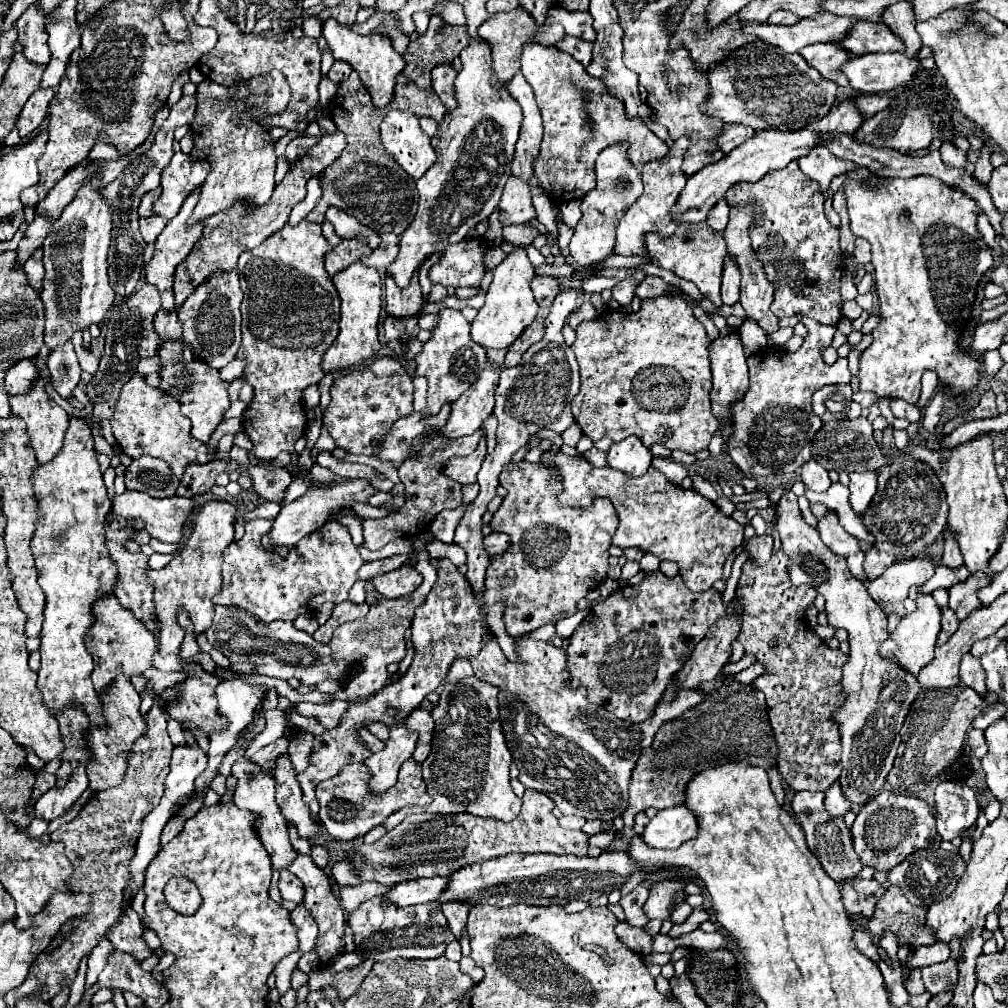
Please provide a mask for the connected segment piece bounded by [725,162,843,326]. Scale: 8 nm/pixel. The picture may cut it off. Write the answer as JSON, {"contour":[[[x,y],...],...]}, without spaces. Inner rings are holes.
{"contour":[[[797,162],[767,174],[759,182],[739,182],[725,194],[727,202],[761,202],[761,220],[749,230],[751,244],[763,262],[767,280],[775,288],[775,316],[809,316],[821,324],[839,322],[839,280],[843,274],[843,254],[839,248],[839,228],[831,226],[823,212],[819,184],[805,176]]]}

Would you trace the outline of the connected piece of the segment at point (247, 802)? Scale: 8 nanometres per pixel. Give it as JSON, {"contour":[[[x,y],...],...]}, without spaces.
{"contour":[[[237,760],[233,766],[233,774],[237,776],[237,790],[235,790],[233,802],[239,808],[245,808],[245,810],[259,814],[259,838],[271,856],[273,868],[277,868],[277,870],[289,868],[289,864],[297,858],[297,852],[291,846],[291,840],[287,834],[287,822],[283,822],[283,816],[279,814],[279,806],[275,802],[275,780],[273,780],[273,776],[259,772],[259,768],[249,760]]]}

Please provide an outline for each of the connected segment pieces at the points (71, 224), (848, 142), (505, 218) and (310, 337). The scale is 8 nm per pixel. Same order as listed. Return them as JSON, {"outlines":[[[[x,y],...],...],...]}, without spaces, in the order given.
{"outlines":[[[[93,176],[73,198],[73,202],[63,210],[61,218],[55,220],[45,244],[43,244],[43,266],[45,266],[45,278],[43,278],[43,290],[41,300],[45,304],[45,344],[49,352],[53,352],[57,346],[63,346],[71,340],[73,332],[83,332],[91,324],[101,324],[105,320],[107,310],[113,306],[115,292],[109,284],[107,274],[107,248],[111,240],[111,208],[101,198],[101,182],[99,176]]],[[[839,136],[839,138],[827,138],[827,142],[823,142],[825,148],[829,148],[835,156],[841,156],[843,160],[851,160],[855,162],[857,166],[863,166],[863,168],[871,168],[873,172],[877,172],[879,176],[887,176],[887,178],[913,178],[918,175],[931,175],[941,182],[947,182],[947,186],[951,188],[961,188],[965,194],[969,194],[971,198],[975,198],[975,202],[983,208],[983,212],[987,214],[991,226],[995,228],[995,232],[1001,234],[999,230],[999,222],[1001,222],[1001,212],[995,210],[995,206],[991,204],[991,196],[989,196],[989,190],[987,185],[979,184],[975,182],[973,176],[965,174],[963,168],[949,168],[943,164],[941,156],[939,156],[939,150],[933,150],[931,154],[919,158],[919,156],[905,156],[897,150],[891,150],[891,148],[875,148],[875,146],[869,146],[869,144],[859,144],[853,140],[853,136]]],[[[511,176],[507,186],[503,188],[503,196],[499,202],[499,220],[501,224],[521,224],[535,220],[535,208],[531,204],[531,192],[527,182],[519,182],[519,178]]],[[[301,220],[297,226],[285,226],[279,234],[267,238],[267,242],[257,248],[243,252],[237,264],[241,278],[241,290],[245,294],[241,304],[243,314],[243,342],[239,346],[239,356],[245,358],[247,366],[243,370],[243,380],[253,386],[255,394],[243,412],[243,432],[253,442],[253,454],[257,458],[277,458],[279,452],[293,452],[295,442],[307,434],[307,412],[303,406],[303,390],[311,384],[317,384],[323,378],[319,362],[329,346],[333,346],[339,334],[339,294],[323,268],[325,254],[333,246],[325,240],[321,226]]]]}

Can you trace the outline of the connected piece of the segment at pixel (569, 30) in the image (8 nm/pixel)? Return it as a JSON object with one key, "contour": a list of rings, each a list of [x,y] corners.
{"contour":[[[553,6],[547,14],[547,24],[561,24],[567,36],[583,38],[587,42],[595,42],[593,16],[589,12],[569,12],[561,6]]]}

